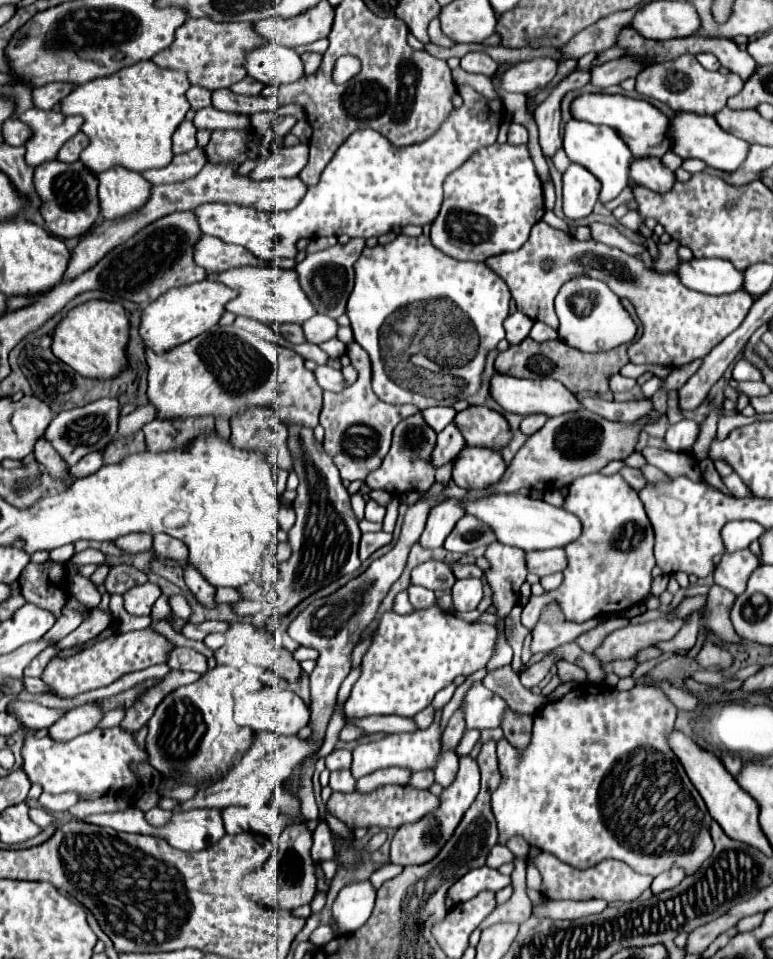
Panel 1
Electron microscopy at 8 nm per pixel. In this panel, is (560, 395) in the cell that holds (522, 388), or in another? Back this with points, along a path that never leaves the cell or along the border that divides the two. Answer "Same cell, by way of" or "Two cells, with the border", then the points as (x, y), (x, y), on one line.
Same cell, by way of (541, 394)

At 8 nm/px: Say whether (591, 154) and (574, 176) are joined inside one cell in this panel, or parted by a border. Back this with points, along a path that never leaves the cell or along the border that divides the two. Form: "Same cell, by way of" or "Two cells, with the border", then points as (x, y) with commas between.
Two cells, with the border (570, 162), (578, 163), (580, 166), (585, 167), (585, 169), (588, 169), (600, 181), (601, 190), (599, 193), (598, 202)

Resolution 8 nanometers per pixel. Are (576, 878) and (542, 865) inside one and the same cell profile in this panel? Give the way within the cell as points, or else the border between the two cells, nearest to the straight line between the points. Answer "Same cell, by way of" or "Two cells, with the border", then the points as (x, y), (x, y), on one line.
Same cell, by way of (561, 869)

